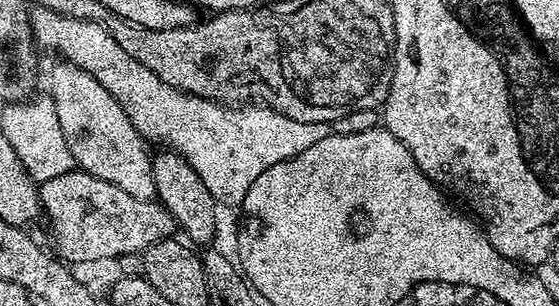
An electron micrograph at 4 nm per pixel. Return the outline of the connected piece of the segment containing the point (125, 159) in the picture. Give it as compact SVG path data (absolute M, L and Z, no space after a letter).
M72 62L56 63L48 95L56 107L58 122L77 166L140 200L154 199L157 193L153 156L145 138L136 131L116 99L88 71Z

